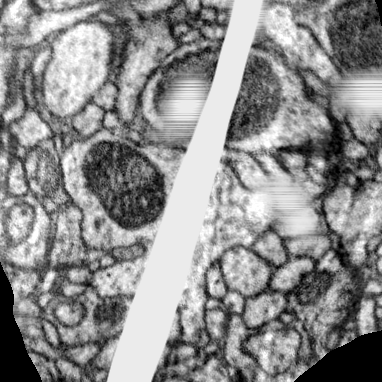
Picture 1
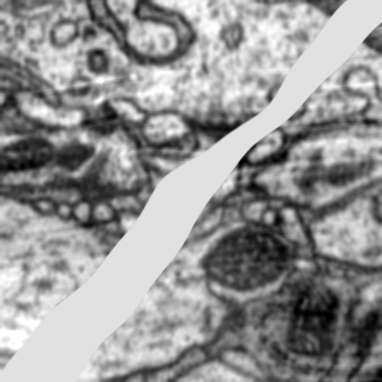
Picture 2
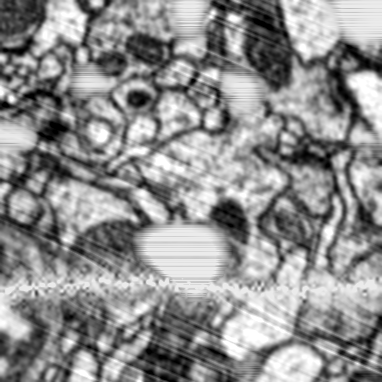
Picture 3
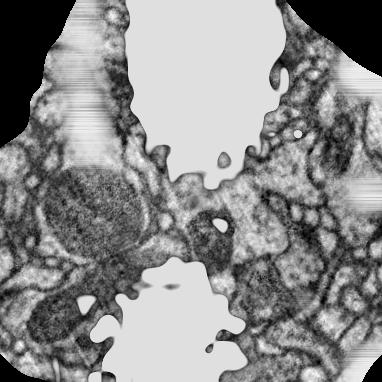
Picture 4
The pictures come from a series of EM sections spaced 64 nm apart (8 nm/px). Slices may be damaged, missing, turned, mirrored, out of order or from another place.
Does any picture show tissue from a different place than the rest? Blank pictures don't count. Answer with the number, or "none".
2

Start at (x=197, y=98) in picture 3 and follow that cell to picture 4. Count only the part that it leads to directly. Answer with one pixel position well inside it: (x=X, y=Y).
(x=274, y=119)

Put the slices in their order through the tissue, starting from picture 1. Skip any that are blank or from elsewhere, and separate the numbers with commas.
1, 4, 3

